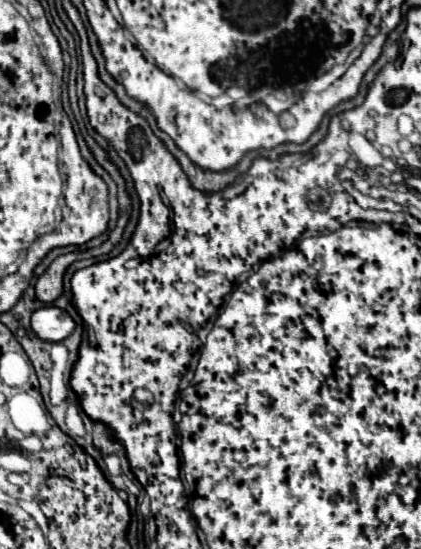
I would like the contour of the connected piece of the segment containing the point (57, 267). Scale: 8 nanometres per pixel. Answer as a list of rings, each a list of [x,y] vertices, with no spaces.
[[[67,253],[57,257],[49,265],[49,269],[37,279],[37,285],[35,285],[35,293],[39,301],[53,303],[63,295],[63,273],[75,259],[85,259],[85,253]]]

